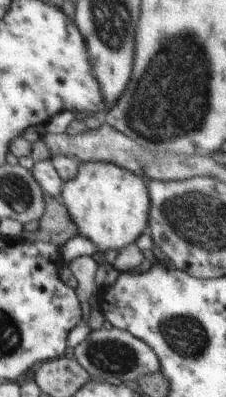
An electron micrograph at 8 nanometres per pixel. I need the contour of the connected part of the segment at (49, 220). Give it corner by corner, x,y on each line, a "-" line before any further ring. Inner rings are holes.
45,194
44,201
45,213
39,219
39,233
45,239
49,239
53,245
62,246
66,241
78,235
79,231
69,219
69,213
60,199

